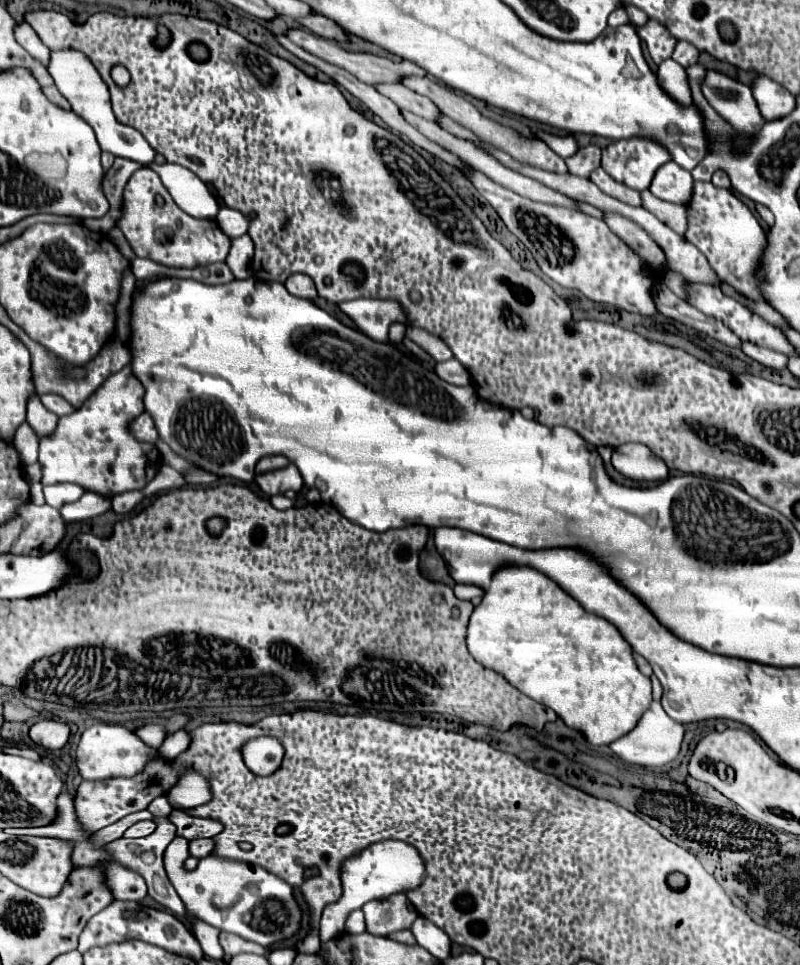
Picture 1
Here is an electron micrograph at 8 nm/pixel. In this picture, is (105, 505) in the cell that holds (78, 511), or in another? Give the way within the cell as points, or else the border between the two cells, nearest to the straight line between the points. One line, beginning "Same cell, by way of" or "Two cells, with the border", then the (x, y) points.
Same cell, by way of (91, 511)

